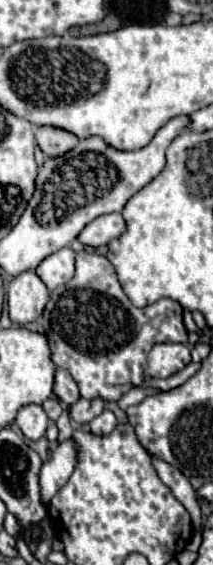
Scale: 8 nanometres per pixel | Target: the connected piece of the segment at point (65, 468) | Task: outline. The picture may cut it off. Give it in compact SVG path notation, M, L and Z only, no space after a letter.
M72 439L60 443L54 449L54 455L50 461L42 465L40 471L40 501L46 507L50 499L58 493L58 489L68 481L70 473L76 465L76 445Z

